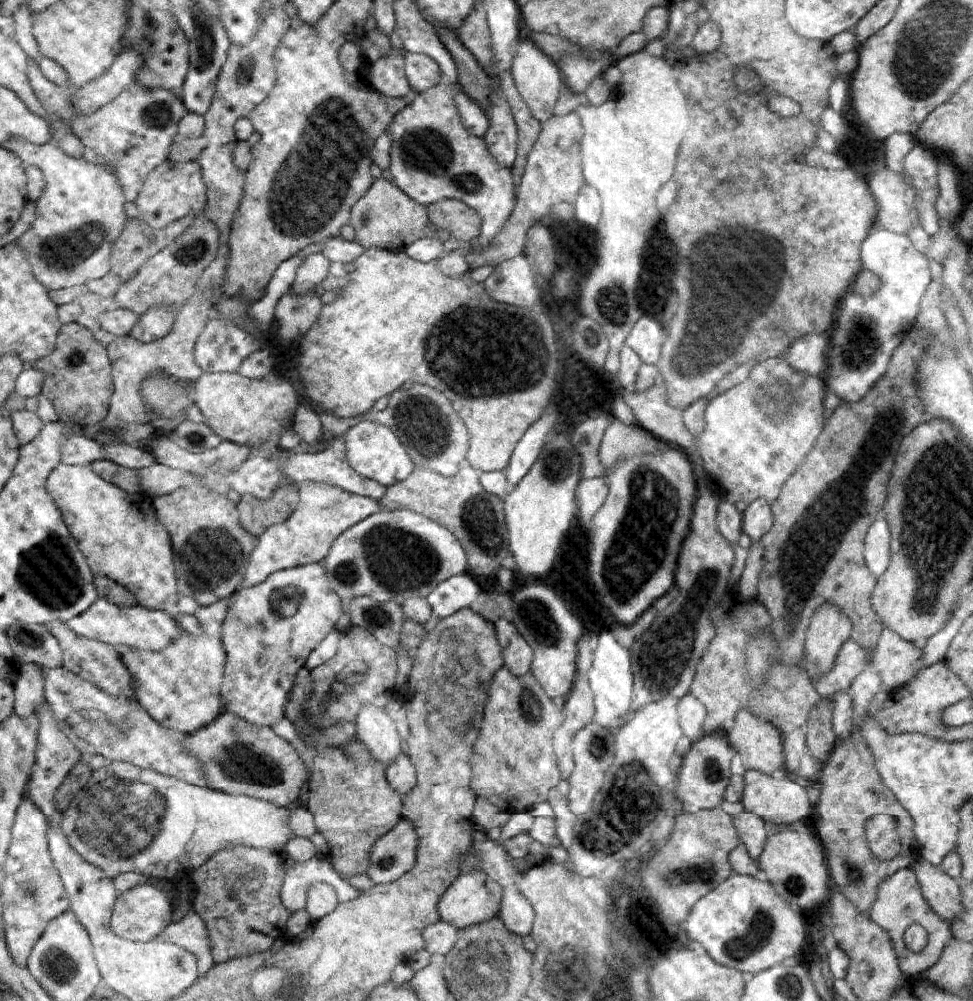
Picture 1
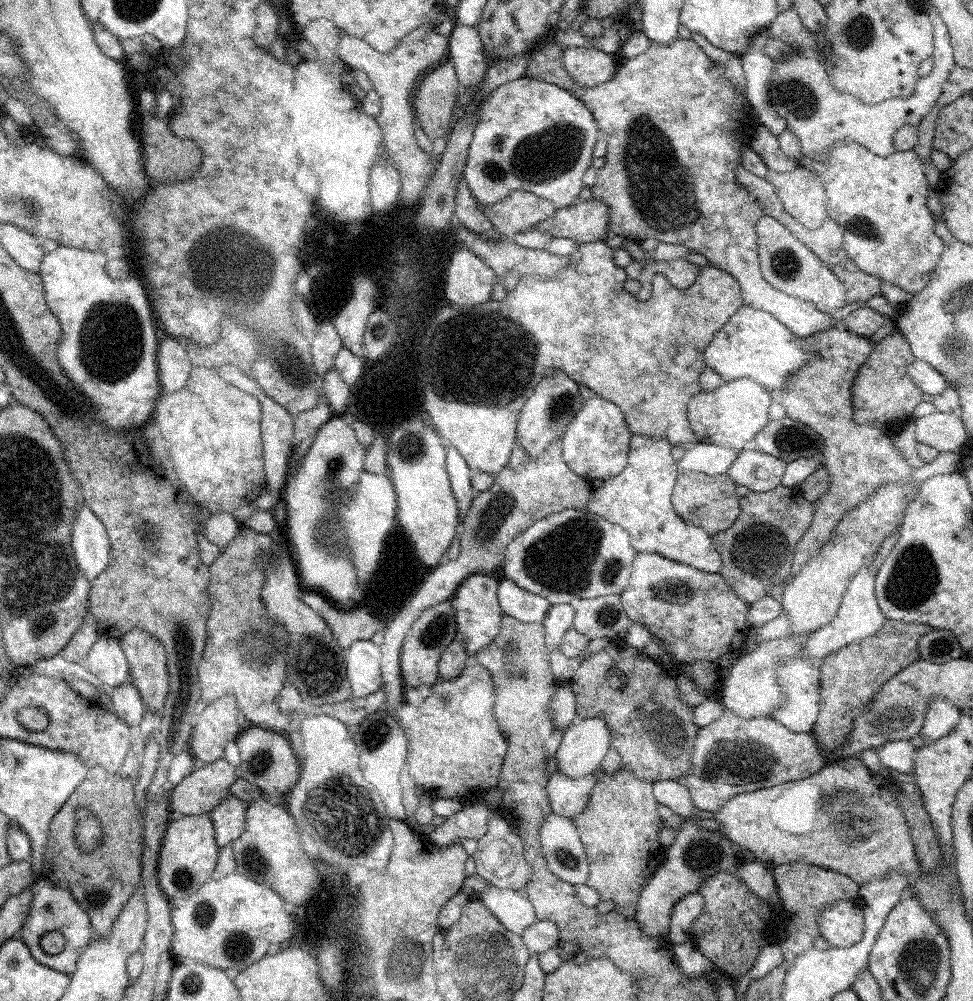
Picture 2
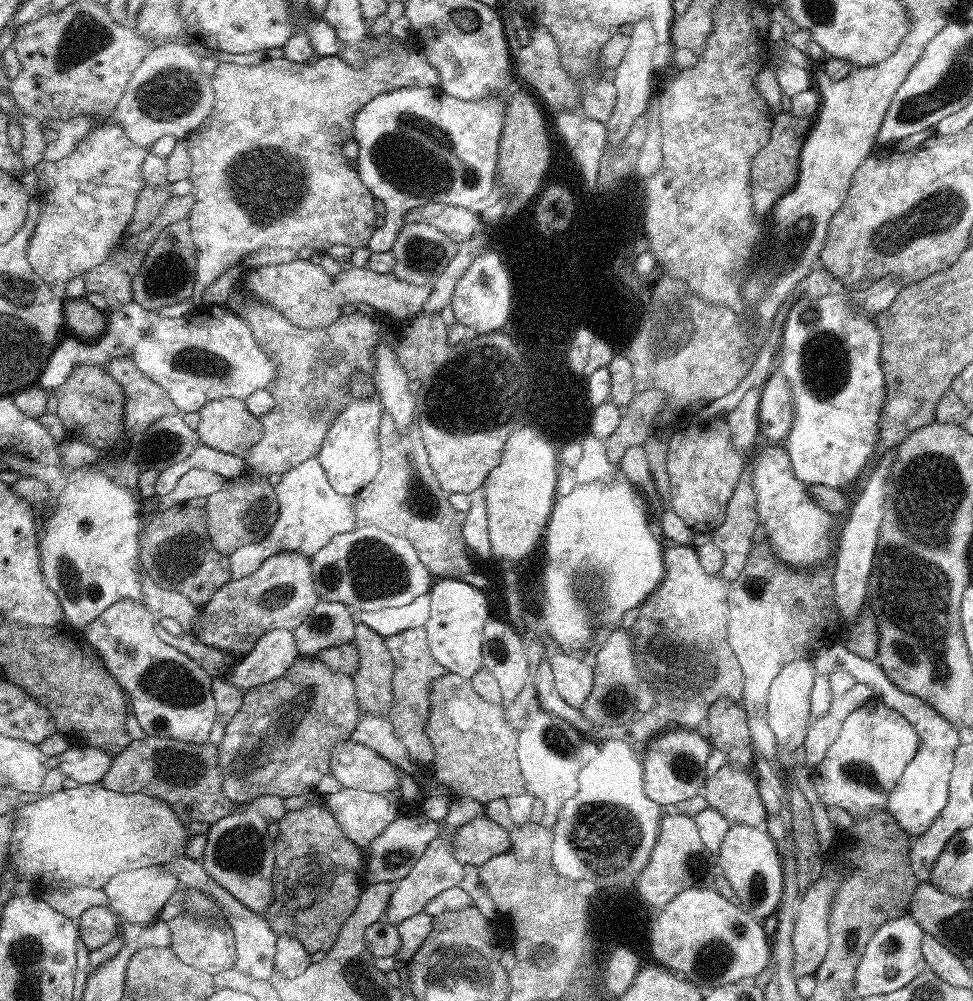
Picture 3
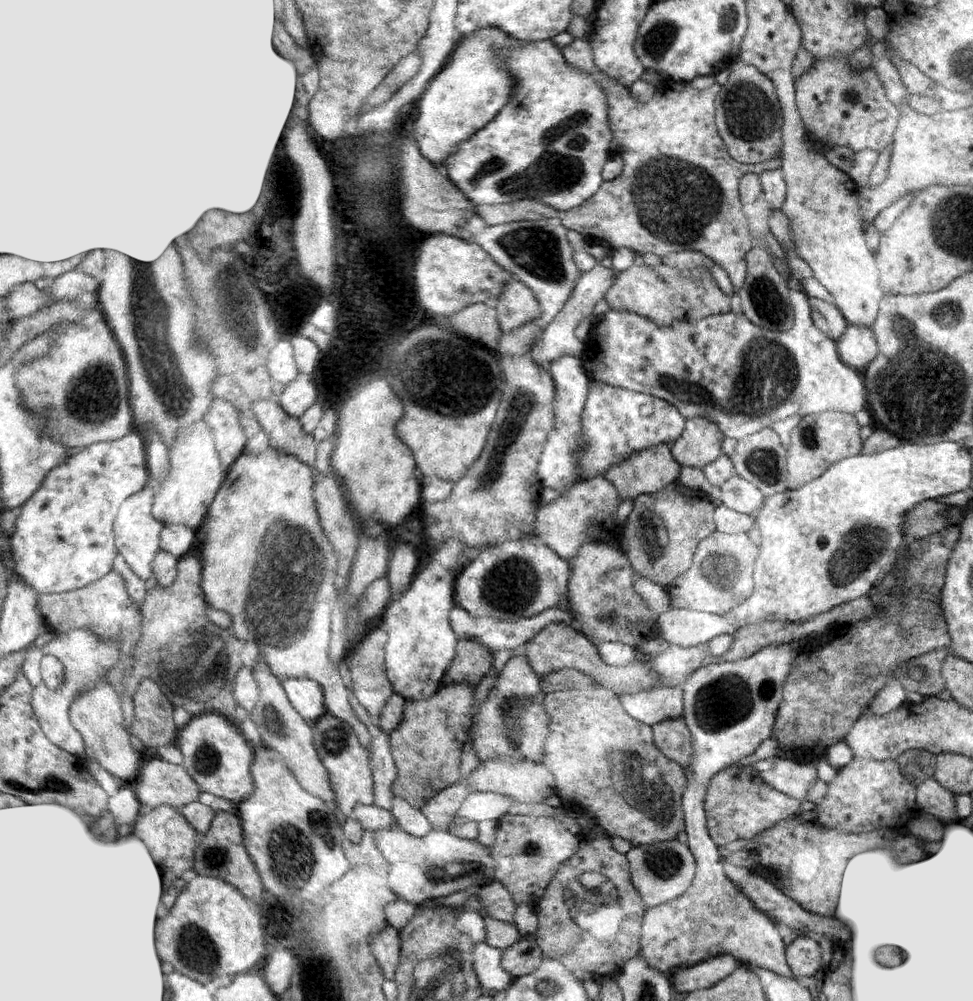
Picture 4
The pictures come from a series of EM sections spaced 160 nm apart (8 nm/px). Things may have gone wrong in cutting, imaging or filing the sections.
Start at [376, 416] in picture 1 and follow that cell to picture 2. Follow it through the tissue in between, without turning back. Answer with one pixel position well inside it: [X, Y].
[546, 415]

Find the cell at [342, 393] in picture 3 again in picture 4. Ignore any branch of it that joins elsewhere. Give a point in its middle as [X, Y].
[646, 471]

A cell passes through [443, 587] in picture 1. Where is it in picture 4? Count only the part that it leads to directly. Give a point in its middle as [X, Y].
[492, 635]

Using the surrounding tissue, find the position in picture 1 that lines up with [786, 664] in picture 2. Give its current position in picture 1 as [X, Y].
[186, 664]

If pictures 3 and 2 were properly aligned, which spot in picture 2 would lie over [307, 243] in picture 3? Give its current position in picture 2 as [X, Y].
[655, 231]

